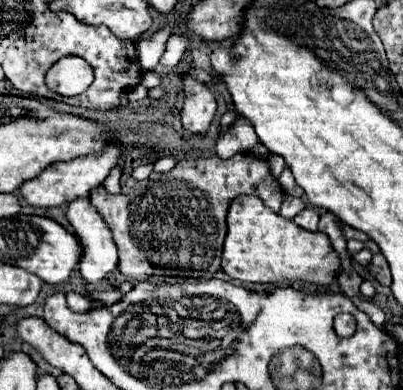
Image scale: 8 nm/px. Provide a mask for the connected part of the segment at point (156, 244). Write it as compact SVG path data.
M237 153L231 159L215 157L199 157L199 159L183 159L167 173L155 173L145 181L133 181L131 175L123 173L121 177L121 193L109 195L103 187L95 187L89 195L97 213L105 219L113 233L113 241L119 249L119 271L135 281L147 281L151 277L161 275L181 275L181 277L211 277L221 269L221 249L225 239L225 215L233 197L237 195L257 195L263 203L279 213L281 207L281 189L273 181L269 173L269 165L265 159L255 159L249 153Z

